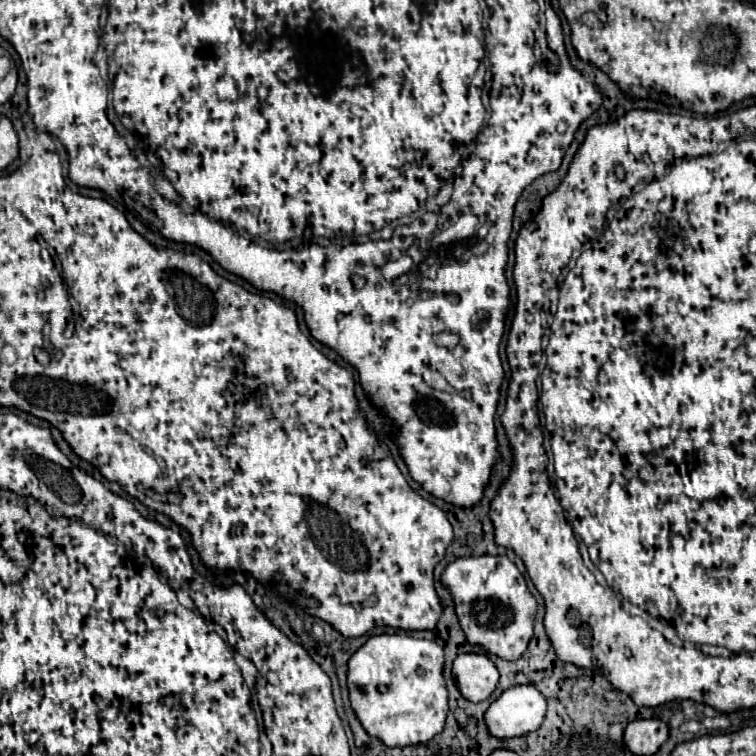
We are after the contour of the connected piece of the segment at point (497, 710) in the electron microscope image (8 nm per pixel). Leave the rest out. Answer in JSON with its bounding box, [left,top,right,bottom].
[485,686,547,738]

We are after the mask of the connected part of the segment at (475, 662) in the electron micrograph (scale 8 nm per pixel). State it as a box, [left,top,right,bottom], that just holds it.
[453,654,499,702]

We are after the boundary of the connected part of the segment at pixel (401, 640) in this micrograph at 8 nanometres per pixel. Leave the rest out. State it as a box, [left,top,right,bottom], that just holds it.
[347,634,447,746]

